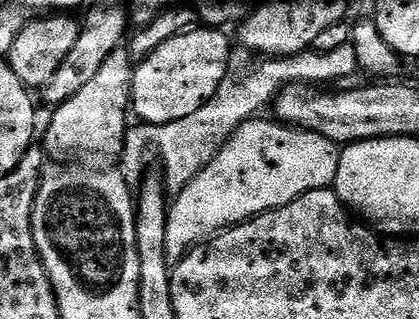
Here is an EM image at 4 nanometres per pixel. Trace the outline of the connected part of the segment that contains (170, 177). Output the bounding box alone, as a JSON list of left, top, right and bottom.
[122,43,360,195]

